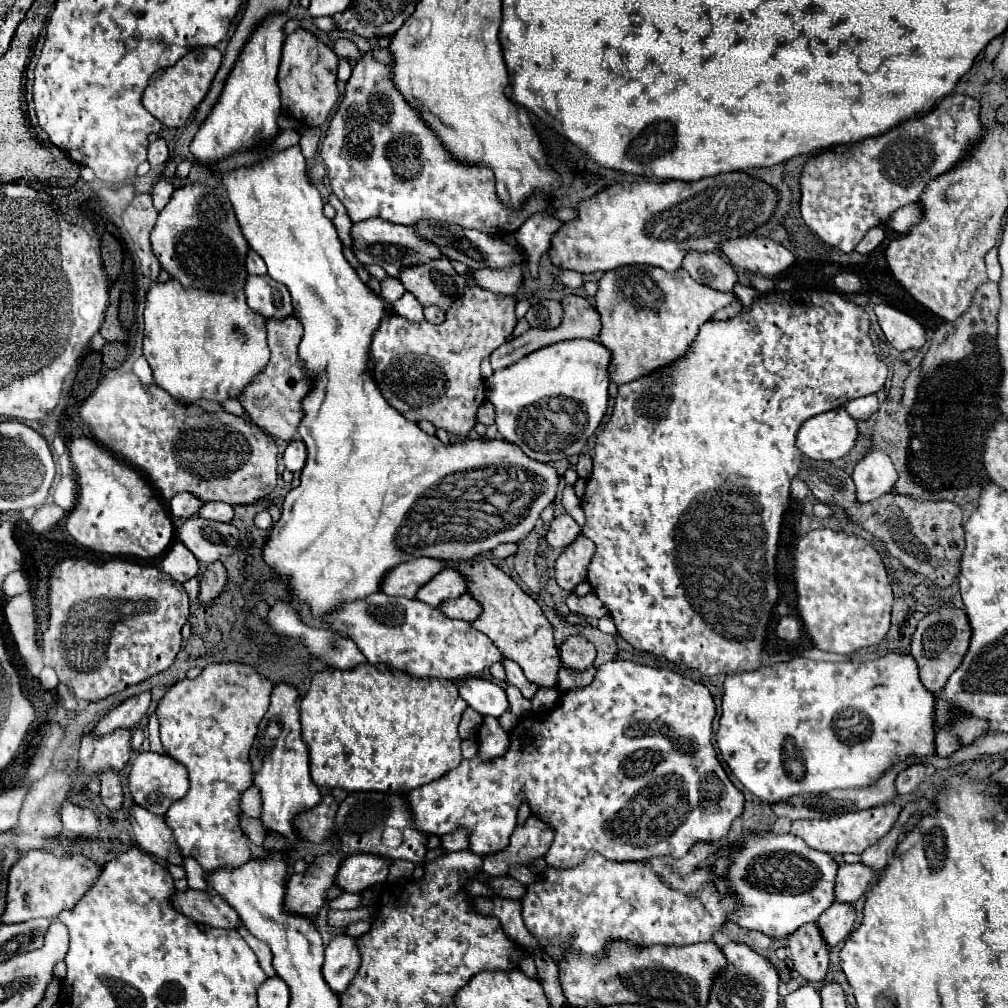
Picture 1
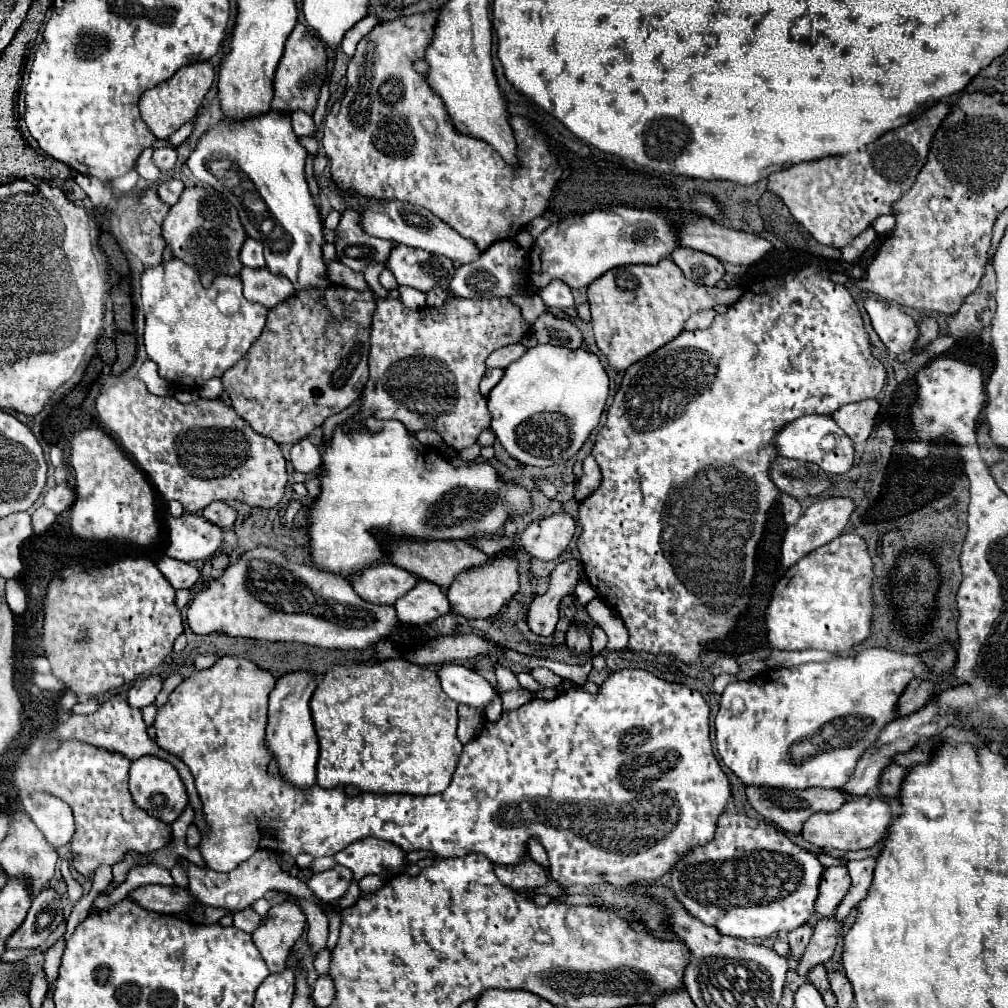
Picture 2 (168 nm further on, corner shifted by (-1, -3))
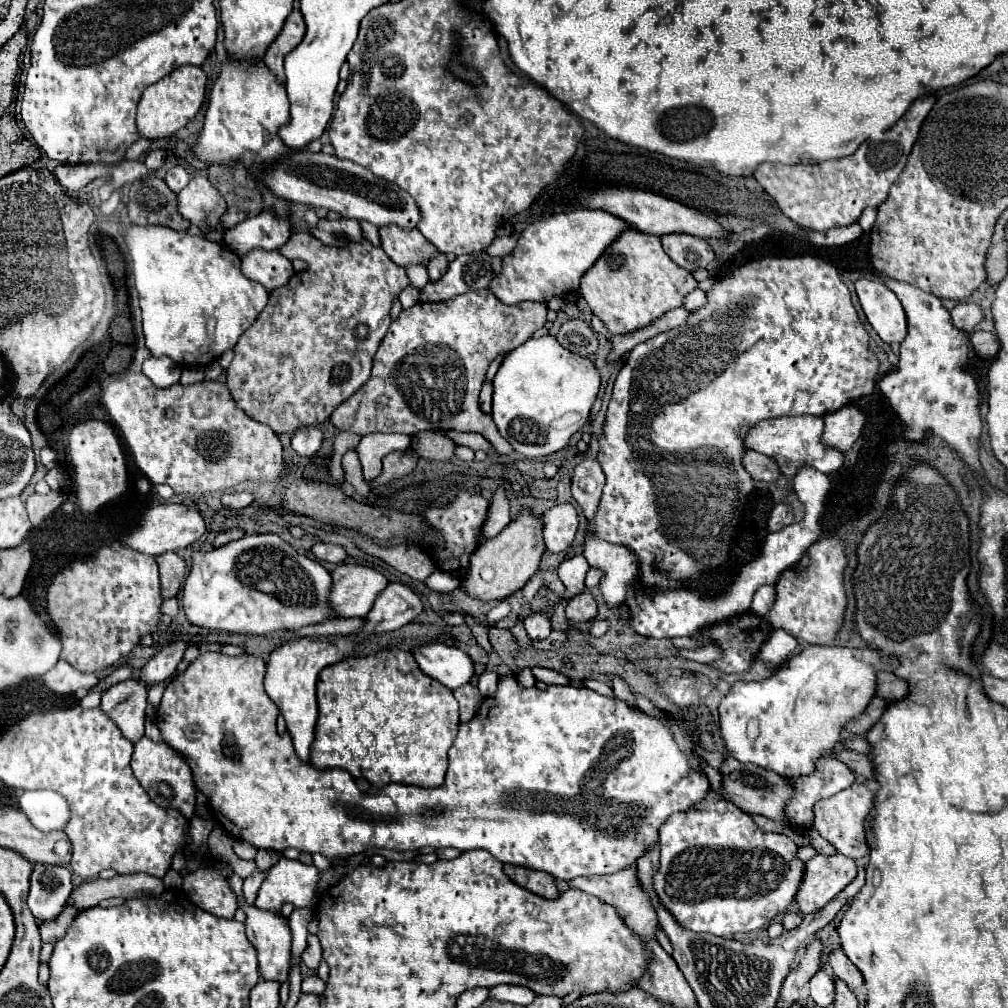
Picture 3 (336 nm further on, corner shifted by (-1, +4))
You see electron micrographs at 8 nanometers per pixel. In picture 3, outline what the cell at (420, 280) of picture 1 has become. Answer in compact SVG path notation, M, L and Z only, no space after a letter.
M396 225L380 229L380 243L386 255L402 267L428 265L430 257L438 253L418 229L398 229Z

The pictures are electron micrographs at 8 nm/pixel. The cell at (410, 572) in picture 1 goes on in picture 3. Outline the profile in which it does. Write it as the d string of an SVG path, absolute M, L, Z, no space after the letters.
M338 565L332 571L330 605L334 605L342 617L364 617L386 585L386 577L370 567Z

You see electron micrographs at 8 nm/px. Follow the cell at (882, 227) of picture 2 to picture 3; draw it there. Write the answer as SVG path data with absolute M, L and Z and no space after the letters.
M868 207L862 211L862 217L858 219L858 225L862 227L862 231L870 231L872 225L876 221L876 209L874 207Z

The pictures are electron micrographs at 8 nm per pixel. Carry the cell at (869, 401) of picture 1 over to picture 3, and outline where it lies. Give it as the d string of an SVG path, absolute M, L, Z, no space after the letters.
M855 401L824 417L822 443L826 447L838 449L840 453L844 453L852 447L852 443L860 437L860 431L866 423L864 413L860 409L856 409L853 402Z

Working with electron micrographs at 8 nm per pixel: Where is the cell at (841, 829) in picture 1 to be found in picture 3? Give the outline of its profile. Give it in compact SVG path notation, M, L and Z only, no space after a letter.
M862 783L850 785L850 789L844 789L836 793L834 797L820 799L814 805L814 829L836 847L838 853L850 857L850 859L860 859L868 855L868 841L866 841L866 831L864 831L864 821L872 809L872 799L874 793L866 789Z

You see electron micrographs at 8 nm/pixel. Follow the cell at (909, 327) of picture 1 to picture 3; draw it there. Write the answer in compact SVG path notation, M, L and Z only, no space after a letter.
M858 279L854 283L860 307L884 343L902 343L906 337L906 315L898 297L878 279Z

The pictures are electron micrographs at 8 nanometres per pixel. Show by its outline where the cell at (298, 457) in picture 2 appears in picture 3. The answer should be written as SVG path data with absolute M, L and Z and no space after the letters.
M298 429L292 435L292 447L298 455L312 457L322 445L322 431L320 429Z

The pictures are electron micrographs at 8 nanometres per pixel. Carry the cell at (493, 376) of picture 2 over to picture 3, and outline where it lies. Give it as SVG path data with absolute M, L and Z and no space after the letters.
M484 383L482 391L480 391L480 409L490 415L492 409L492 383Z

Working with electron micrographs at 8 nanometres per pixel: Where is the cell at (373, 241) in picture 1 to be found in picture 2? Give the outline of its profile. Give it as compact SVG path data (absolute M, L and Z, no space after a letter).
M346 210L336 228L336 250L340 262L356 272L364 272L368 264L386 264L390 258L390 240L378 240L374 236L366 236L362 232L362 224L358 224L358 212Z

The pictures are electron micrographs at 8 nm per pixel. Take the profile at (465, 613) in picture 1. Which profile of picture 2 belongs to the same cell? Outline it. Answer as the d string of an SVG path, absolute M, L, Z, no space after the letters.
M500 554L494 560L490 560L490 564L460 574L454 580L454 584L448 588L446 596L456 616L476 620L476 618L494 616L516 592L518 592L518 562L506 554Z

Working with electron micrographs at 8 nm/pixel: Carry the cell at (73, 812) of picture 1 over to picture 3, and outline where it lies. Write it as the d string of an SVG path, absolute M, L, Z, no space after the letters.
M24 791L18 803L20 811L40 831L64 829L70 819L66 799L54 791Z

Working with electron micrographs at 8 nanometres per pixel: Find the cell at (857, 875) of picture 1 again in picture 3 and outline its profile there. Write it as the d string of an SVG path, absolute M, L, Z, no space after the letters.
M814 855L804 863L802 885L798 889L796 903L800 913L814 913L830 903L854 877L858 869L850 857L836 855Z

